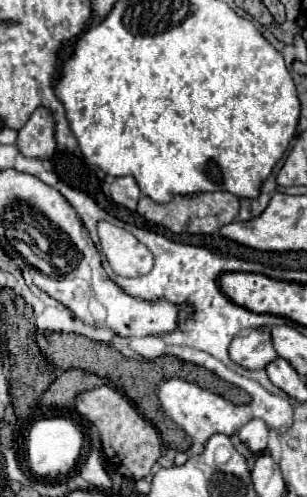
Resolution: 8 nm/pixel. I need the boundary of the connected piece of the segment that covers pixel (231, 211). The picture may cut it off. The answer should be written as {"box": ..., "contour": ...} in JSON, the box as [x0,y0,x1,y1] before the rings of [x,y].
{"box":[137,191,239,235],"contour":[[[217,191],[217,193],[199,193],[199,195],[193,195],[193,197],[175,197],[171,203],[165,203],[165,205],[159,205],[155,201],[151,201],[149,197],[141,197],[139,199],[139,207],[137,207],[137,213],[151,221],[151,223],[157,223],[157,225],[163,225],[167,227],[169,231],[173,233],[201,233],[201,235],[213,235],[217,233],[223,225],[229,225],[237,219],[239,215],[239,199],[231,193],[225,193],[225,191]]]}

